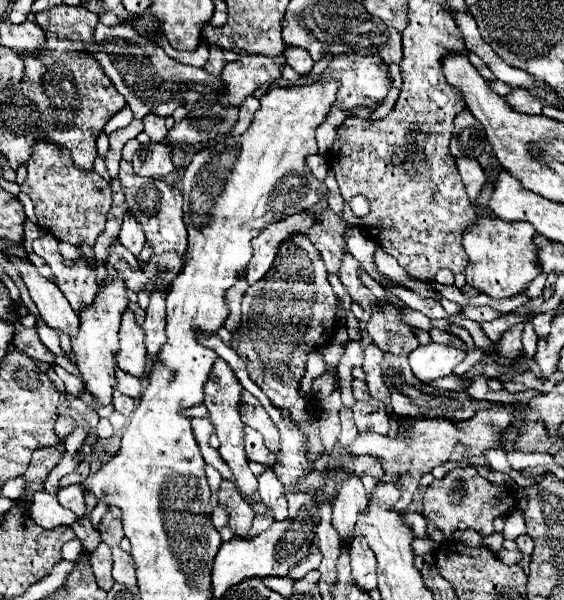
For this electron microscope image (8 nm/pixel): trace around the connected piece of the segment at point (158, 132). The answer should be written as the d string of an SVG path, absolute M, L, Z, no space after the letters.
M148 114L148 116L144 116L144 118L142 118L142 122L144 122L144 132L150 136L150 140L152 140L152 142L162 142L162 140L164 140L164 136L166 136L168 128L166 128L166 124L164 124L164 118L162 118L162 116Z

